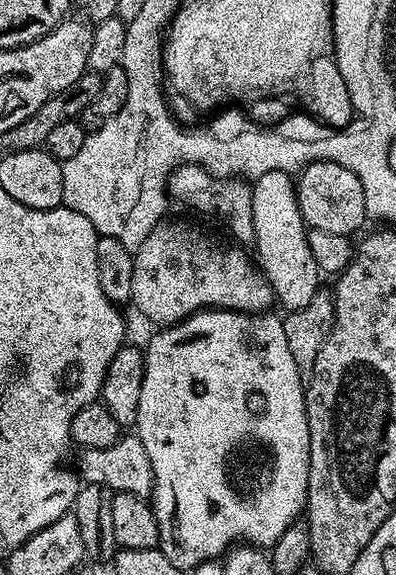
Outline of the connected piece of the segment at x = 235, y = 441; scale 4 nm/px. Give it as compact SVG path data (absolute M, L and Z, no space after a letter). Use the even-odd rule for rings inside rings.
M207 310L204 312L198 312L196 315L190 317L188 320L181 320L178 324L172 324L166 327L163 327L161 330L155 331L158 332L150 340L150 345L147 348L144 348L144 378L142 379L142 390L140 394L140 402L138 403L138 414L136 417L136 425L138 424L138 429L136 429L136 435L139 440L141 440L144 450L148 450L148 462L150 463L150 469L154 471L154 490L152 493L152 507L154 513L156 514L156 522L160 526L160 538L158 539L158 548L161 549L168 542L188 542L188 546L182 546L182 552L186 554L184 558L188 558L188 554L198 554L202 556L206 552L206 546L208 546L208 536L210 536L210 526L212 526L212 516L210 516L210 508L214 508L214 504L220 502L220 494L226 494L226 482L223 480L223 466L232 466L234 462L234 456L232 454L244 454L244 464L246 468L254 467L255 470L272 470L274 468L274 458L278 458L277 453L273 453L272 447L274 440L266 440L266 436L262 436L262 430L266 428L268 430L268 414L270 416L288 416L292 410L298 410L300 406L300 389L304 387L304 373L298 368L298 363L296 358L292 356L292 350L288 348L288 338L284 338L284 326L282 325L282 320L279 317L270 316L271 314L251 314L249 312L231 312L229 310Z

